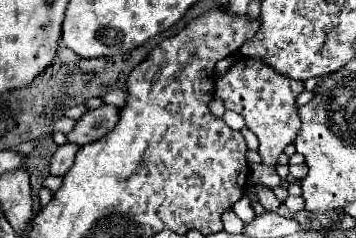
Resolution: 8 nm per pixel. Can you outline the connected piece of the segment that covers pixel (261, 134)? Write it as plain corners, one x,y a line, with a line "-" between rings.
255,58
237,60
231,70
215,82
215,96
225,102
227,110
241,114
247,128
259,138
259,156
267,166
277,166
277,158
283,154
283,148
297,138
301,122
297,116
295,98
301,92
303,82
289,80

